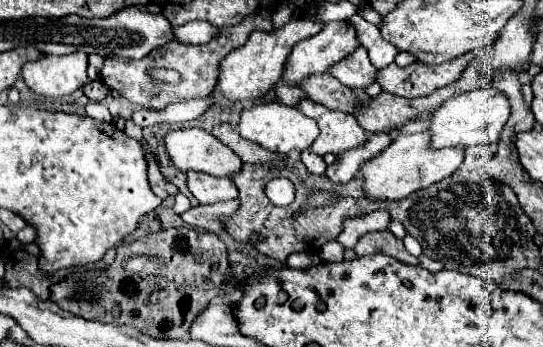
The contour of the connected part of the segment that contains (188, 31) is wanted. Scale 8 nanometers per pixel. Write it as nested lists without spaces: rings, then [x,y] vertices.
[[[193,20],[189,24],[183,24],[175,28],[175,40],[177,42],[209,42],[213,36],[217,36],[219,28],[213,24],[207,24],[205,20]]]

